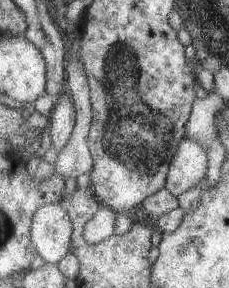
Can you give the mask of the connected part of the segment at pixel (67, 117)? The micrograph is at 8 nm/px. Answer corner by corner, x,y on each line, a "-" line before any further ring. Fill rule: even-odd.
64,95
55,101
50,118
52,122
52,142
54,148
61,154
66,144
71,140
78,117
77,107
74,103
74,96

